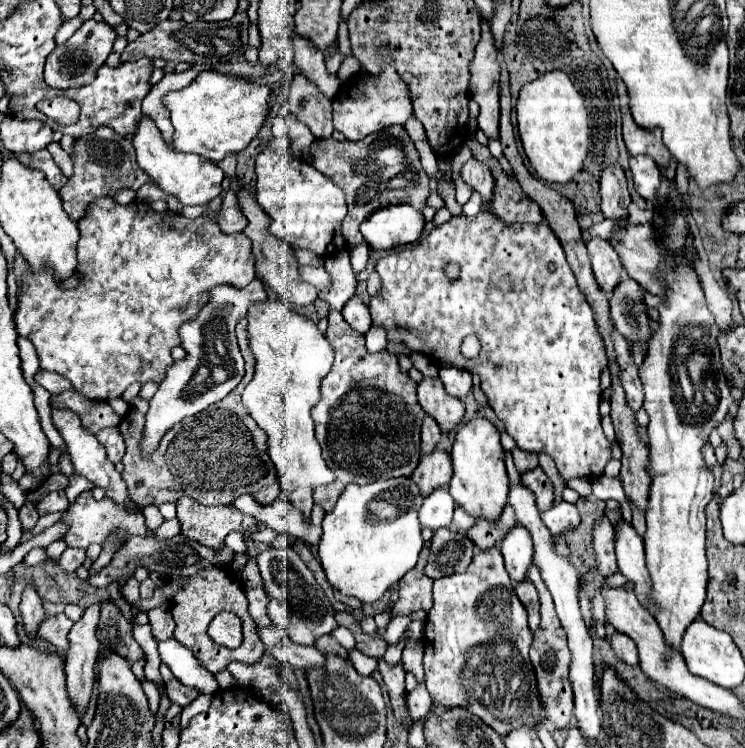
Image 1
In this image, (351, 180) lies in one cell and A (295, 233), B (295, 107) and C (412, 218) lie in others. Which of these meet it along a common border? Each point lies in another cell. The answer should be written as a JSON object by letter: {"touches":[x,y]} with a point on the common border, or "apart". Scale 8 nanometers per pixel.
{"A":{"touches":[335,185]},"B":{"touches":[323,137]},"C":{"touches":[383,208]}}

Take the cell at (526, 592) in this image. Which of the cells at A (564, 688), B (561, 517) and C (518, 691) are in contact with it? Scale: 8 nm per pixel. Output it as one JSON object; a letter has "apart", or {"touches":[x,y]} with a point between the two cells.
{"A":{"touches":[538,602]},"B":"apart","C":{"touches":[523,607]}}

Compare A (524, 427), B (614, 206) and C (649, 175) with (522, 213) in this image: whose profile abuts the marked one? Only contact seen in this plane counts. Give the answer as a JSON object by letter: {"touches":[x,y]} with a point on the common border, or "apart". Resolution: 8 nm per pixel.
{"A":{"touches":[511,222]},"B":"apart","C":"apart"}

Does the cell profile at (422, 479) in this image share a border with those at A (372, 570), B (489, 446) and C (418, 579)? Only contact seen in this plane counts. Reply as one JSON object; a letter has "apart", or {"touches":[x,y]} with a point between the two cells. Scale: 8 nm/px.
{"A":{"touches":[417,486]},"B":{"touches":[452,470]},"C":"apart"}

